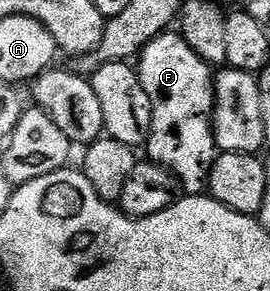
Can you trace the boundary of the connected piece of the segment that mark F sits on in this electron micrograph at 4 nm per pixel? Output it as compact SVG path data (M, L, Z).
M168 30L143 47L137 57L137 71L153 108L151 136L145 145L150 163L160 164L179 179L186 195L204 195L217 155L215 132L211 129L211 116L215 113L212 66L189 48L178 31Z

